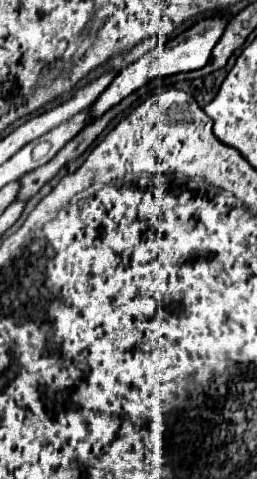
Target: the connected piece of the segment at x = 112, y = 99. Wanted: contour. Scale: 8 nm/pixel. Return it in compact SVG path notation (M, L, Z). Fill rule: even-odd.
M213 17L213 19L203 19L199 23L195 23L191 29L183 31L181 35L177 35L175 39L161 43L159 47L151 49L149 53L145 53L141 59L137 59L135 63L131 63L127 69L123 69L113 81L111 85L101 93L101 97L97 97L97 101L93 101L91 105L91 113L89 113L89 123L99 119L103 113L107 113L113 105L119 105L125 97L129 97L131 93L135 93L139 87L147 85L149 81L157 79L157 77L169 77L169 75L177 75L183 71L195 71L207 65L209 57L211 57L211 49L215 47L215 43L219 41L219 37L223 35L223 29L227 25L229 19L221 19L221 17Z

